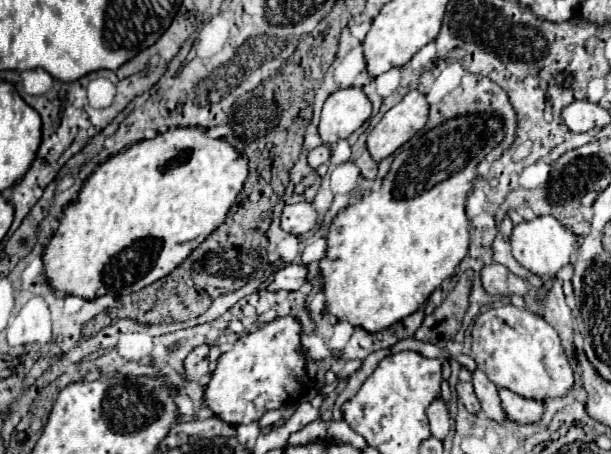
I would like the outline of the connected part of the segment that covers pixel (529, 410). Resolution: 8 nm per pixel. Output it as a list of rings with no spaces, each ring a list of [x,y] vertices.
[[[500,388],[500,402],[504,412],[508,414],[510,420],[528,424],[528,422],[538,422],[542,416],[542,404],[532,398],[524,398],[508,388]]]

